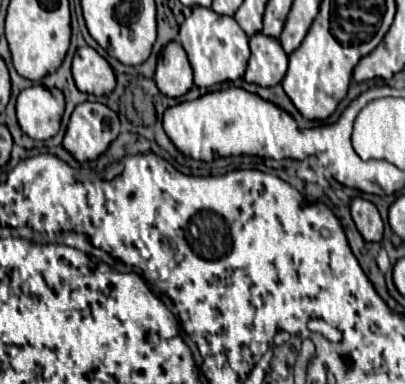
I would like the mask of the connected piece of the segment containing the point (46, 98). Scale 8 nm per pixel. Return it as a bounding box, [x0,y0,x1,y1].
[17,83,63,139]

